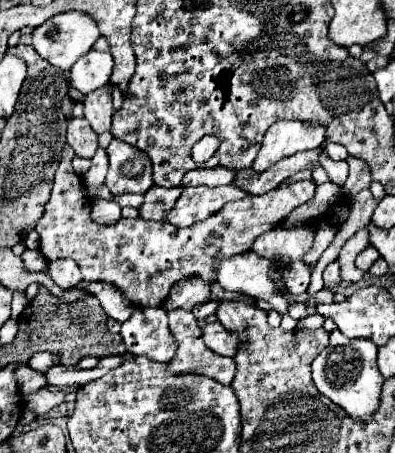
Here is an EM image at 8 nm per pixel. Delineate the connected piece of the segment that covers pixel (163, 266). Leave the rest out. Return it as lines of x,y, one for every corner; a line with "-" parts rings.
66,143
62,149
62,161
58,165
58,171
54,175
54,185
52,185
52,195
50,201
46,203
46,211
40,217
36,231
40,235
40,253
48,261
56,259
74,259
84,273
84,281
106,281
116,285
136,307
160,307
164,303
168,291
172,289
174,283
188,279
188,277
200,277
204,283
214,283
216,281
216,259
228,259
240,253
246,253
252,249
252,243
258,235
278,227
286,217
302,203
310,201
316,193
316,183
314,181
296,181
290,185
276,187
268,191
266,195
250,195
248,199
242,199
238,203
226,203
212,219
200,221
192,227
180,229
174,227
172,223
152,223
144,219
120,219
116,225
98,225
90,217
90,203
92,199
84,193
82,187
82,177
74,173
72,169
72,159
74,159
74,149

